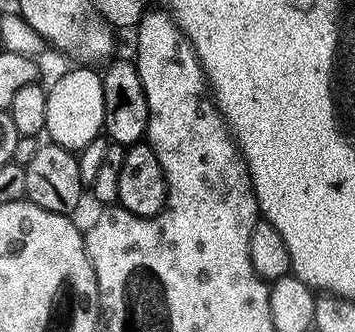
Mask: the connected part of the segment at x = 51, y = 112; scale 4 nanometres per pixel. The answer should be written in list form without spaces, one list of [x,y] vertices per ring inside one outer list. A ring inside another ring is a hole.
[[[74,68],[62,74],[46,91],[48,96],[48,120],[45,133],[49,141],[73,152],[81,152],[104,130],[104,88],[102,76],[94,68]]]

